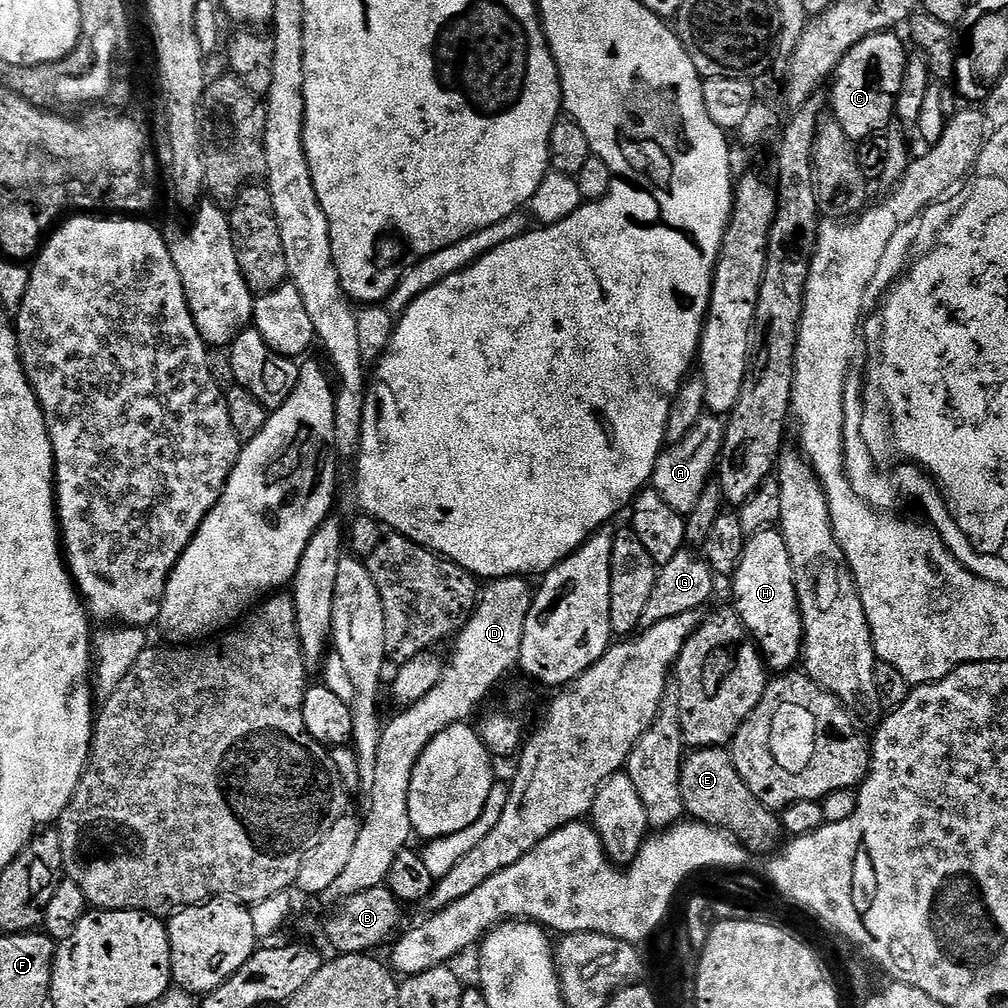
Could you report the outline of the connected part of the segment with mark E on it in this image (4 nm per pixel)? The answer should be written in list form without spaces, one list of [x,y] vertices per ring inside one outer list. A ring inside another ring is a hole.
[[[727,747],[689,751],[680,771],[680,785],[685,813],[693,821],[708,824],[712,828],[727,829],[753,853],[762,851],[767,840],[776,840],[782,836],[781,817],[773,809],[760,803],[758,798],[754,798],[754,794],[750,794]]]

